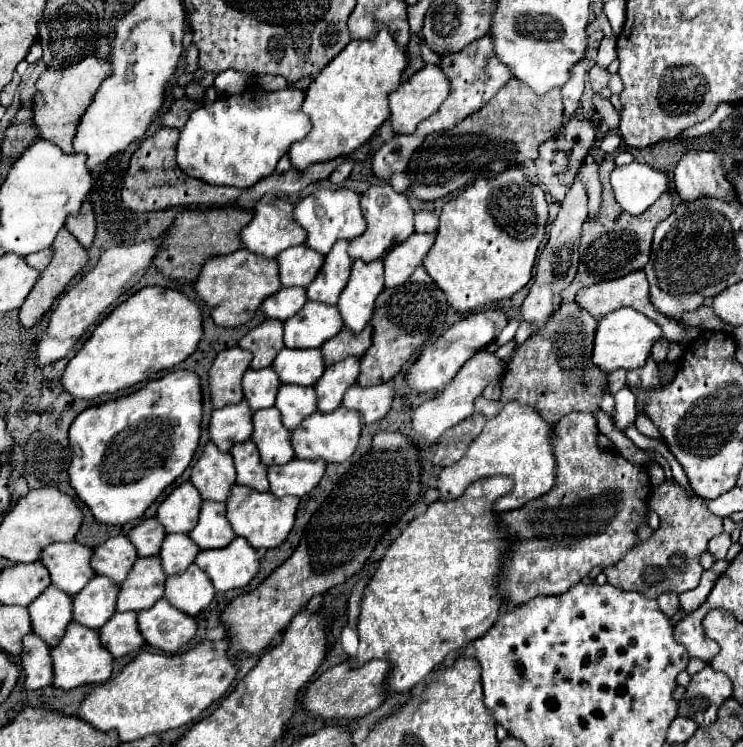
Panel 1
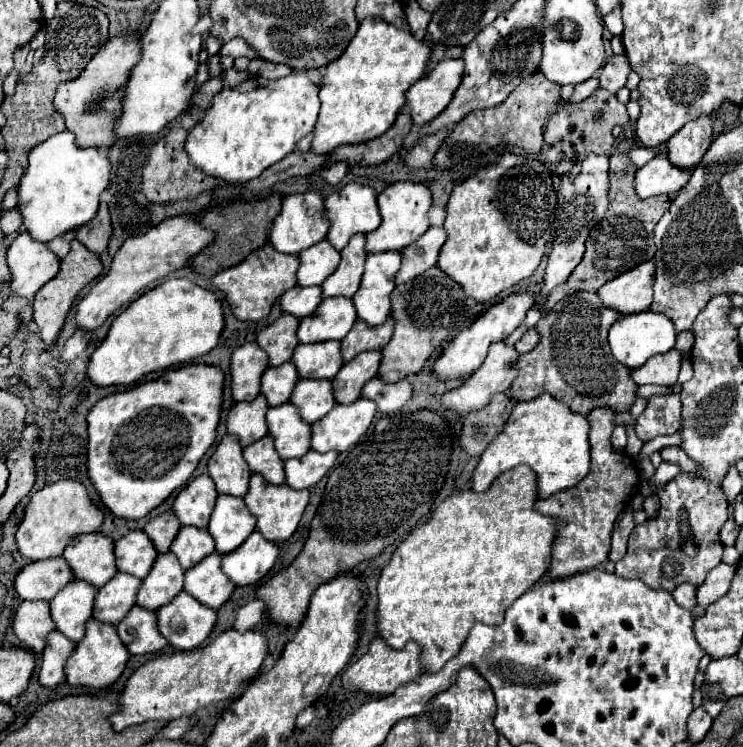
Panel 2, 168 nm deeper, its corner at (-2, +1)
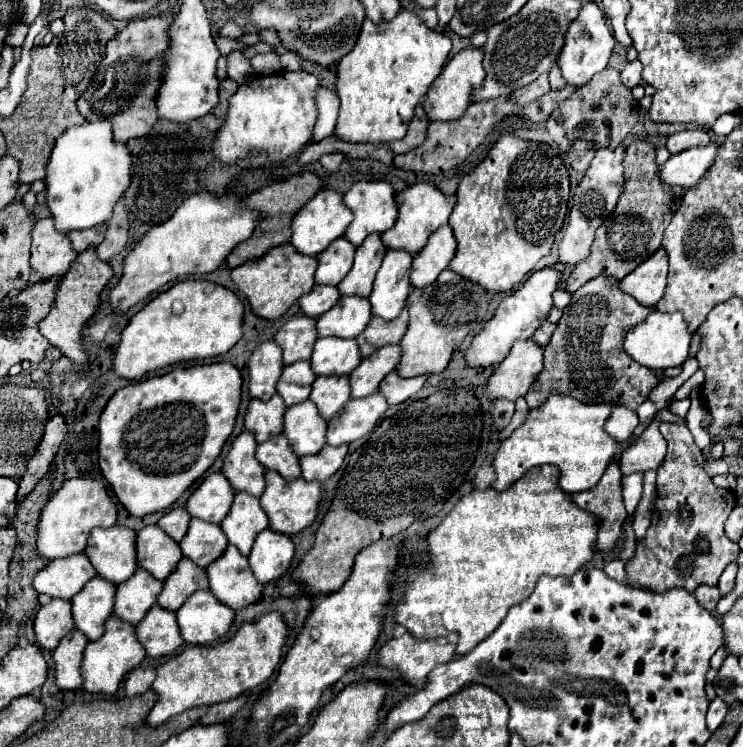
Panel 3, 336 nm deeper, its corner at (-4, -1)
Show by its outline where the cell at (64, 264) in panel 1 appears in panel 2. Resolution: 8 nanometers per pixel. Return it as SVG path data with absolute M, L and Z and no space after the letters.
M77 239L71 243L71 251L67 253L67 257L61 261L61 269L57 273L57 277L53 277L47 285L43 285L43 289L39 289L39 293L35 295L35 301L33 301L33 321L39 325L39 331L41 331L41 339L47 343L47 345L55 345L61 329L63 329L63 323L73 307L73 301L75 297L79 295L79 291L91 283L95 277L99 277L103 273L103 265L101 265L101 259L91 253L83 243L79 243Z

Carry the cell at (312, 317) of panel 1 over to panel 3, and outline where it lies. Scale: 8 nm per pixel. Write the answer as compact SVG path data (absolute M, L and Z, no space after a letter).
M341 297L327 313L317 317L317 337L357 337L371 319L365 297Z

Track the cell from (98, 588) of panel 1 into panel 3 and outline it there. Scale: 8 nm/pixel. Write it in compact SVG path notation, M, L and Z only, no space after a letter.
M137 569L127 581L117 585L113 617L131 625L139 623L143 615L155 605L159 591L161 581L153 579L153 575L149 575L145 569Z

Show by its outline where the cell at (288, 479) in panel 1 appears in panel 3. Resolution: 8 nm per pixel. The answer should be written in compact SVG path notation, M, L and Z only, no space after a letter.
M325 445L319 453L301 457L303 479L305 481L325 481L325 479L329 479L341 467L345 455L347 455L347 445L339 445L339 447Z

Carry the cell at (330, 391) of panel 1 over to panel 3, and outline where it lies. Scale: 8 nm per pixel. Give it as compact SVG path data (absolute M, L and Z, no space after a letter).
M387 345L377 349L373 355L365 357L359 363L359 367L349 375L351 399L361 399L375 393L383 377L397 367L401 357L399 353L401 353L399 345Z

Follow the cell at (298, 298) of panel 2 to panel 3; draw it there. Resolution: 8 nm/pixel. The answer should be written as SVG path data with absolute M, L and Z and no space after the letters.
M315 285L309 293L305 293L303 297L299 297L297 305L299 305L301 313L305 313L307 317L317 319L325 311L329 311L337 303L339 297L341 295L339 295L337 287L331 287L331 285Z

